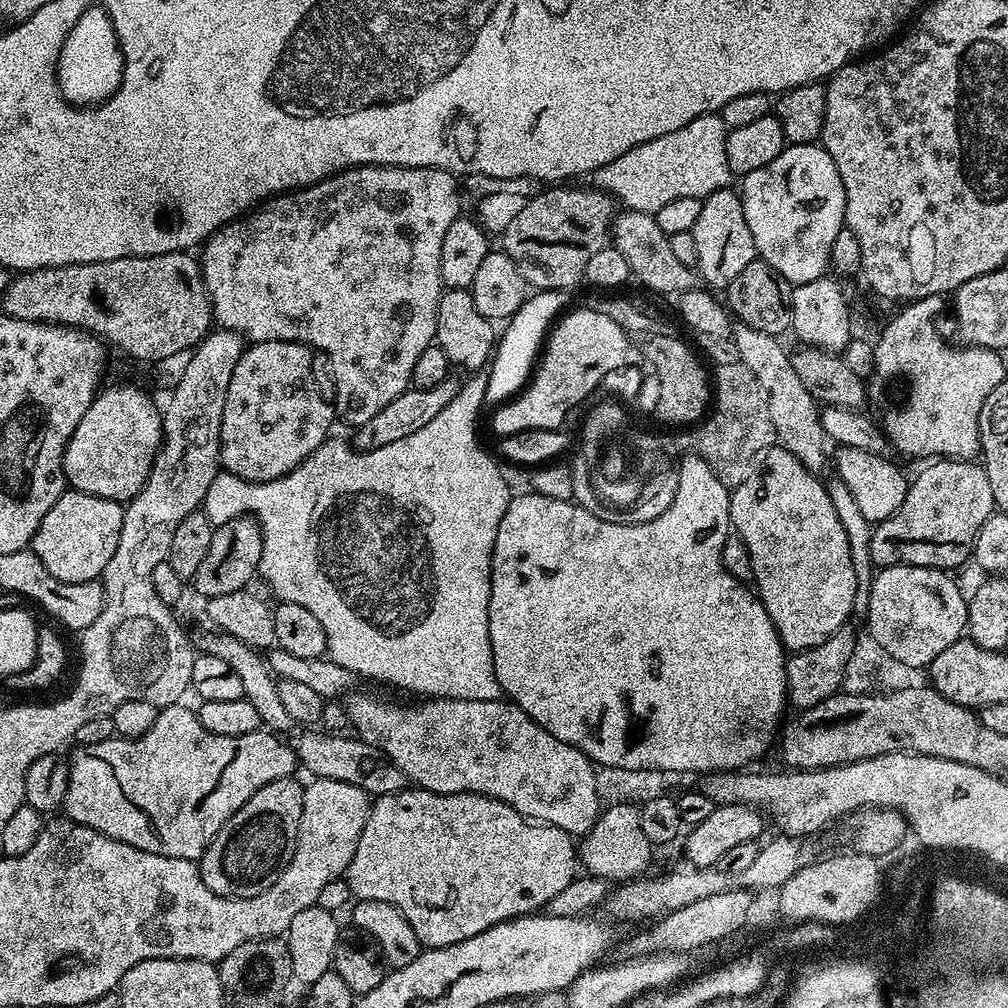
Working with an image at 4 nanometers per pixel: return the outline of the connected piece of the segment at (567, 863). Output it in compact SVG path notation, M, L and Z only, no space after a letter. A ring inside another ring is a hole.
M406 786L401 792L375 797L374 803L368 809L366 826L358 838L358 846L354 850L354 858L348 867L346 879L356 900L377 900L393 904L407 918L410 926L414 926L414 934L418 934L421 945L425 949L429 949L445 948L451 944L462 942L466 938L474 938L485 932L487 928L494 927L495 924L502 924L506 920L515 920L518 916L539 913L550 902L550 898L554 898L556 894L561 893L566 886L571 884L577 872L578 848L574 843L573 836L566 830L556 828L552 824L533 822L506 802L495 800L489 796L480 796L477 792L442 794L441 792L431 792L425 788Z

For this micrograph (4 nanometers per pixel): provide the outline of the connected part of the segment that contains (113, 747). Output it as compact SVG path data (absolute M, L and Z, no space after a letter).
M184 702L170 704L160 709L158 718L154 718L154 726L150 726L144 736L133 740L113 738L77 751L77 756L68 764L63 815L138 850L166 858L199 861L218 830L226 826L228 819L254 793L262 790L262 786L292 776L297 771L295 751L280 740L283 739L279 735L268 730L241 736L210 734L191 707L188 709Z

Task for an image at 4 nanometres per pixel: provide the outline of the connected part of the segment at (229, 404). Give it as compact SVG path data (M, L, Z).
M271 340L270 342L252 342L245 347L244 353L238 358L238 366L234 366L234 374L230 374L230 386L226 386L226 406L222 406L222 430L220 431L220 467L225 472L234 474L243 480L257 484L267 480L276 480L284 473L294 470L314 450L318 450L329 439L328 431L334 421L334 408L331 403L324 401L320 388L316 385L316 376L312 373L313 349L307 344L286 342L285 340Z

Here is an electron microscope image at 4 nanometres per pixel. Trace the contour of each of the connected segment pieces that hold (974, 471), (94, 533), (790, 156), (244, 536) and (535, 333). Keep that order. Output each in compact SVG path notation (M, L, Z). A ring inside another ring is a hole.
M936 458L925 464L928 465L916 477L911 477L906 498L902 498L902 506L898 506L898 510L894 510L890 518L879 521L873 527L870 554L877 569L889 568L895 564L909 564L953 570L952 568L958 567L959 564L969 563L978 530L984 525L986 518L994 515L994 490L990 490L990 478L986 478L983 463Z
M65 490L50 506L46 518L38 526L30 550L62 582L86 582L104 575L106 562L114 558L118 538L122 534L125 505L119 500L107 500L85 492Z
M819 143L788 144L774 162L766 162L762 170L754 170L743 177L741 184L744 185L738 188L740 201L746 214L746 226L750 226L750 234L754 234L757 257L774 266L774 270L794 286L826 275L830 268L830 246L834 246L838 230L846 226L846 190L842 186L842 174L838 174L838 166L834 166L834 158L830 158L827 150Z
M239 516L230 522L219 525L213 531L210 538L210 547L206 550L202 563L198 566L198 570L194 570L190 581L190 588L200 595L200 598L218 598L218 594L234 594L235 592L245 591L249 587L248 584L252 579L257 579L260 559L262 558L262 534L260 526L253 517Z
M560 290L535 291L505 323L497 339L486 374L488 380L485 403L487 405L498 406L505 403L527 385L551 326L559 314L565 311L564 296L565 293Z

